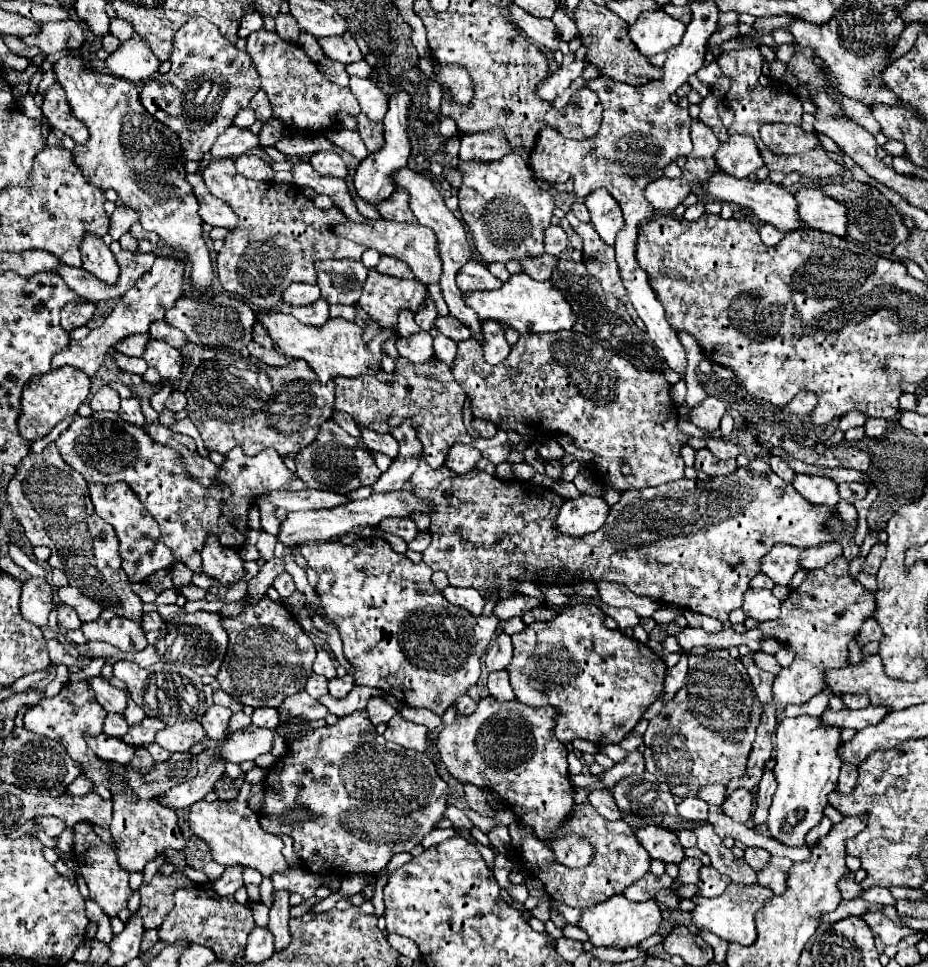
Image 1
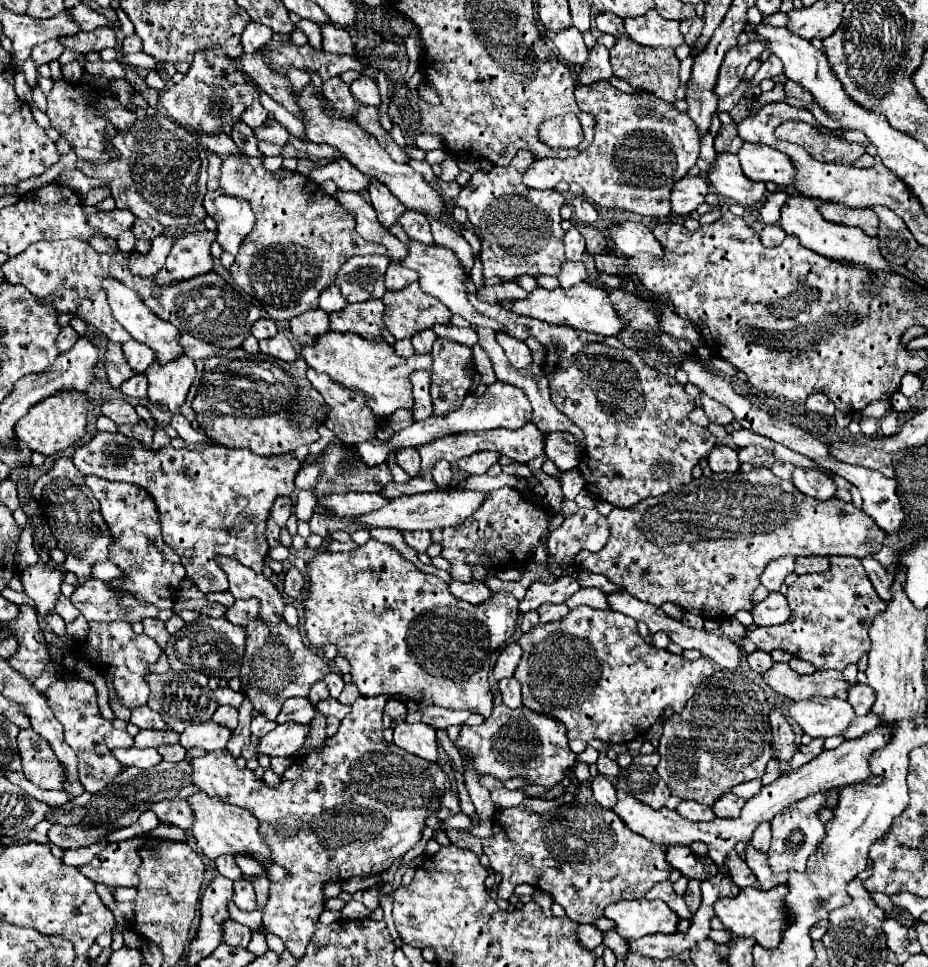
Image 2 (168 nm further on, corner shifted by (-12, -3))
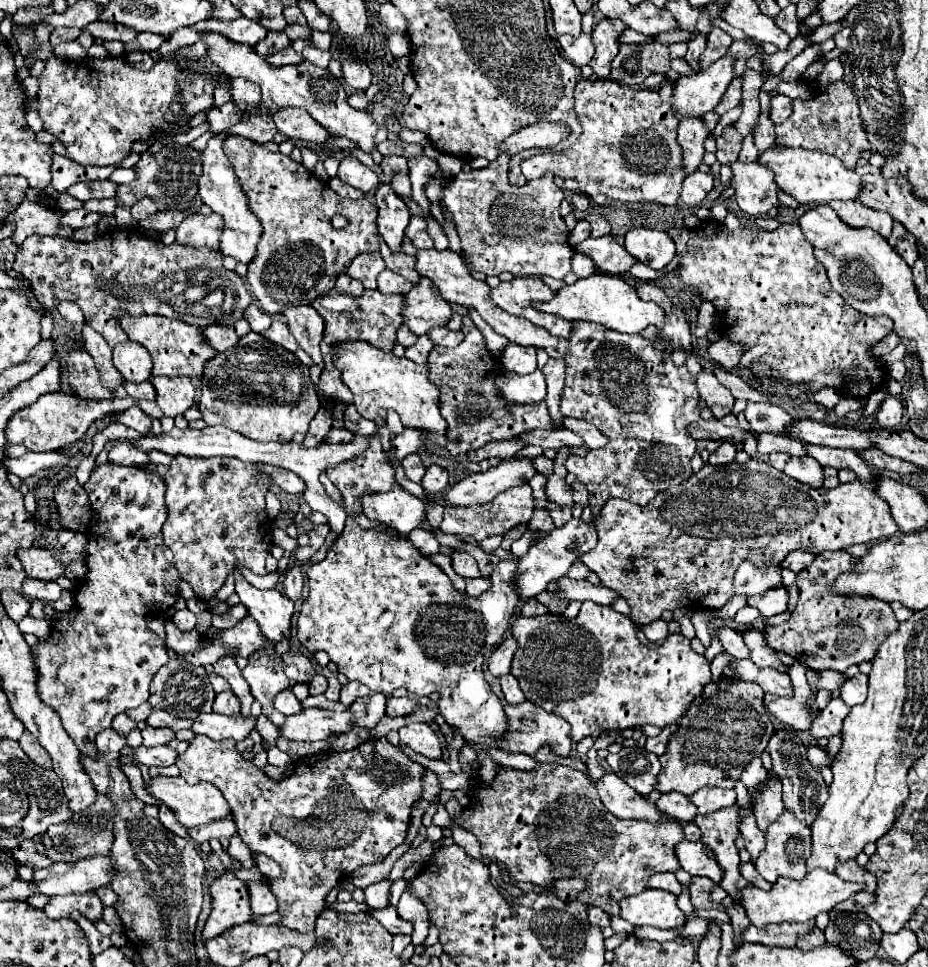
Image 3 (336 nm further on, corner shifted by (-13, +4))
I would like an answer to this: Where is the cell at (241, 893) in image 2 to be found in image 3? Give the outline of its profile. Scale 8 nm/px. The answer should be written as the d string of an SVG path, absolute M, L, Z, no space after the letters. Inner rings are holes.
M248 881L246 883L248 893L250 893L250 907L252 913L264 915L264 913L274 913L276 911L276 897L272 895L270 887L262 881Z

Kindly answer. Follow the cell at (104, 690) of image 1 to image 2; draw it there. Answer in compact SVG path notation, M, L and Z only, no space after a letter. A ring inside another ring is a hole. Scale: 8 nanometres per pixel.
M149 706L135 708L133 716L131 716L131 724L139 726L139 728L149 728L149 730L165 730L167 728L163 718L157 712L153 712Z

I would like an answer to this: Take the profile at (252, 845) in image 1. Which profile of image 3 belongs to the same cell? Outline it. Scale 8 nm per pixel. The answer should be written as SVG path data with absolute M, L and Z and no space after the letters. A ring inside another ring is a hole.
M156 777L150 779L150 783L146 785L146 789L150 791L152 797L156 797L158 801L162 801L164 805L168 805L178 821L186 827L186 829L194 829L200 825L208 825L214 821L220 821L224 817L230 815L230 807L224 801L224 795L220 795L220 789L212 783L200 783L200 785L188 785L184 777Z

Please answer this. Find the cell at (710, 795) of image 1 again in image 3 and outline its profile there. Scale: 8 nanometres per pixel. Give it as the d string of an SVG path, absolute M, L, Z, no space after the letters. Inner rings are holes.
M754 759L754 761L742 771L740 781L746 785L748 791L754 791L766 777L768 777L768 771L764 769L762 761L760 761L760 759Z

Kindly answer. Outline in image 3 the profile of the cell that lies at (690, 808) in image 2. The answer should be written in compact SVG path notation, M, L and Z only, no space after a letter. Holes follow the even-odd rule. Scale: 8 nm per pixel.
M666 793L656 801L656 805L660 807L660 811L664 811L666 815L682 823L688 823L698 815L696 805L690 801L688 795L682 795L682 793Z

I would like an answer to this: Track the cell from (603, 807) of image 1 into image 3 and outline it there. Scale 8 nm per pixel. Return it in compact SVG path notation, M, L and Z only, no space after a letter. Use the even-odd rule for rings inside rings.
M590 749L590 751L588 751L586 763L588 763L588 777L590 777L592 781L598 781L598 779L604 777L606 769L604 769L604 765L596 759L596 749Z

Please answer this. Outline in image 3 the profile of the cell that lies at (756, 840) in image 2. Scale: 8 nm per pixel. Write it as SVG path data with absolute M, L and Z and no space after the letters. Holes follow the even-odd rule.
M780 781L768 783L760 791L760 797L754 803L754 817L756 817L758 829L766 831L768 825L774 823L782 815L782 811L784 811L784 805L782 805L782 787L780 787Z

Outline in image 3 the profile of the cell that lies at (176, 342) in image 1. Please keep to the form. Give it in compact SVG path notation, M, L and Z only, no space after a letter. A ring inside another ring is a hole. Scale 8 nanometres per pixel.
M224 325L206 327L206 329L202 329L202 335L204 335L204 343L218 353L234 347L236 341L238 341L234 327L224 327Z

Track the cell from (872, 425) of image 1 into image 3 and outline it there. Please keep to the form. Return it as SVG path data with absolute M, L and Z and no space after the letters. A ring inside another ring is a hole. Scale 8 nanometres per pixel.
M886 397L886 401L882 403L882 407L878 409L876 413L876 421L880 427L886 427L886 429L892 429L892 427L898 427L900 421L902 421L902 403L900 399L896 397Z

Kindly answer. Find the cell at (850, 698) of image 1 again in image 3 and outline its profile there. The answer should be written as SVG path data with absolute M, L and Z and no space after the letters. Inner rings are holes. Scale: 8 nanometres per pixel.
M856 675L856 677L850 677L846 679L846 683L842 685L840 689L840 697L846 705L854 707L858 703L864 703L866 699L866 691L868 691L868 677L866 675Z

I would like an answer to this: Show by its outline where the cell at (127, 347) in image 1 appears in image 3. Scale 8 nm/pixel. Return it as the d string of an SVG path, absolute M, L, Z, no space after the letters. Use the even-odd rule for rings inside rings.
M126 341L114 347L114 365L130 383L142 383L152 375L152 359L136 341Z

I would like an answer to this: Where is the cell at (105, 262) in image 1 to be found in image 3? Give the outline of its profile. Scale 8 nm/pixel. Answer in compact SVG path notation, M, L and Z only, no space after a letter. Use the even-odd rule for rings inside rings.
M122 315L120 317L120 327L128 333L132 341L142 343L154 361L152 375L166 375L166 377L176 377L176 375L188 375L188 377L200 377L200 371L204 363L216 355L210 347L204 345L204 337L200 337L200 329L180 323L176 319L168 317L158 317L158 315Z

